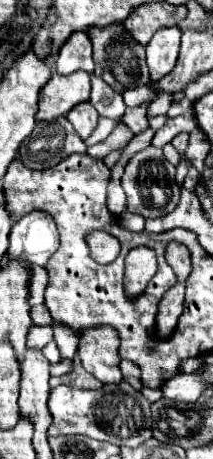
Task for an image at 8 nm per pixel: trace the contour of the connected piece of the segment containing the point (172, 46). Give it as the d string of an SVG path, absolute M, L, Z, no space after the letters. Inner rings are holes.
M172 26L170 30L158 30L158 34L154 34L154 38L148 42L146 64L150 68L150 82L166 76L176 66L180 34L182 32L178 30L178 26Z

